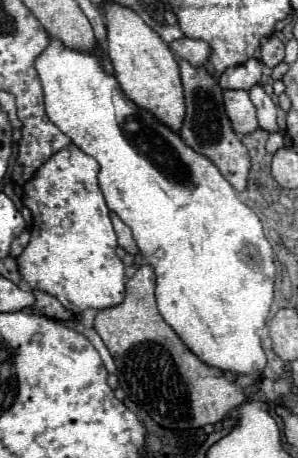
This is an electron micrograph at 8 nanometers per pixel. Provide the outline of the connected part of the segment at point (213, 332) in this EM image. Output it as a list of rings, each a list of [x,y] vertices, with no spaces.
[[[51,40],[51,44],[47,46],[47,50],[37,58],[35,62],[35,68],[39,72],[39,78],[43,82],[43,92],[45,92],[45,110],[47,110],[47,116],[49,120],[63,132],[71,138],[71,142],[75,146],[79,146],[85,154],[93,156],[101,170],[99,170],[99,186],[101,186],[101,192],[105,196],[105,202],[107,206],[131,228],[133,232],[133,238],[139,246],[139,252],[143,254],[145,262],[153,266],[155,274],[157,274],[157,288],[155,288],[155,296],[157,296],[157,306],[159,306],[159,312],[163,316],[163,320],[177,332],[177,336],[185,342],[185,346],[205,364],[209,366],[215,366],[215,368],[221,368],[221,370],[229,370],[229,372],[235,372],[235,374],[251,374],[257,378],[257,386],[261,384],[261,372],[267,364],[267,356],[263,352],[263,344],[261,344],[261,338],[259,338],[259,330],[265,328],[265,322],[267,322],[267,316],[269,316],[269,310],[271,310],[271,302],[273,302],[273,284],[275,284],[275,276],[277,276],[277,270],[275,270],[275,264],[273,264],[273,248],[271,244],[267,242],[265,234],[263,234],[263,226],[261,226],[261,220],[257,218],[257,214],[245,206],[239,198],[237,198],[237,192],[235,188],[221,176],[221,172],[215,168],[213,162],[205,160],[205,156],[193,152],[187,144],[183,144],[183,140],[179,138],[179,134],[175,134],[173,130],[169,130],[167,126],[163,126],[161,122],[157,122],[147,110],[141,112],[141,108],[137,108],[133,102],[127,100],[127,106],[131,106],[135,112],[133,116],[127,116],[123,118],[123,122],[117,120],[117,114],[115,114],[115,102],[113,102],[113,96],[115,94],[121,94],[121,86],[119,82],[115,80],[115,76],[109,76],[103,66],[101,66],[101,56],[99,54],[85,54],[85,52],[77,52],[77,50],[69,50],[65,48],[59,40]]]

